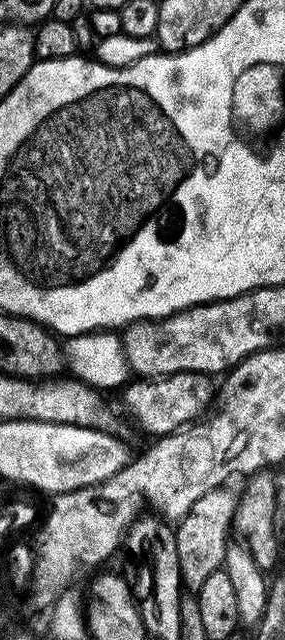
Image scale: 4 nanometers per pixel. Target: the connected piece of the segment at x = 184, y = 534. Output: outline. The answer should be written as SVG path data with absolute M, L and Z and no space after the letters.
M228 487L215 489L202 495L202 499L198 499L190 512L175 526L180 580L185 590L199 591L210 575L221 572L230 544L228 532L231 534L234 529L237 502L237 494L232 494Z

